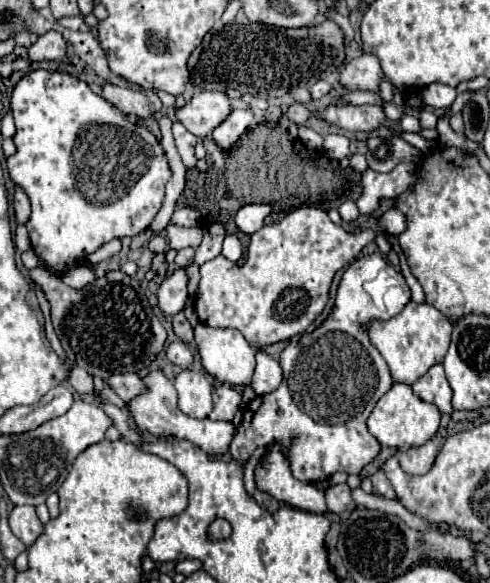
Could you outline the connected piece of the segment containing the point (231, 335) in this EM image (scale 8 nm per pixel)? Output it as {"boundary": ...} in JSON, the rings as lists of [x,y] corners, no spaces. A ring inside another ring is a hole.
{"boundary":[[[198,324],[194,328],[194,342],[202,358],[204,370],[214,376],[218,382],[232,386],[250,386],[254,374],[254,348],[246,342],[240,330],[234,328],[210,328],[206,324]]]}

